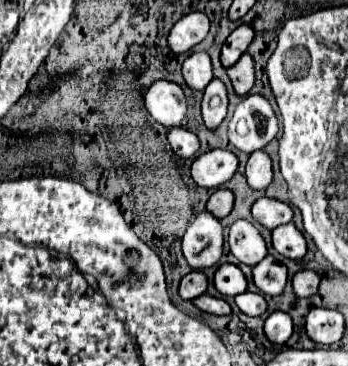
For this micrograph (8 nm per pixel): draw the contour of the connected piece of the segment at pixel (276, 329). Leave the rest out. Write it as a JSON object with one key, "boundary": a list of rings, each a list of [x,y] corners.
{"boundary":[[[273,312],[267,320],[265,320],[265,336],[273,342],[273,344],[285,344],[293,334],[293,322],[291,316],[285,312]]]}

